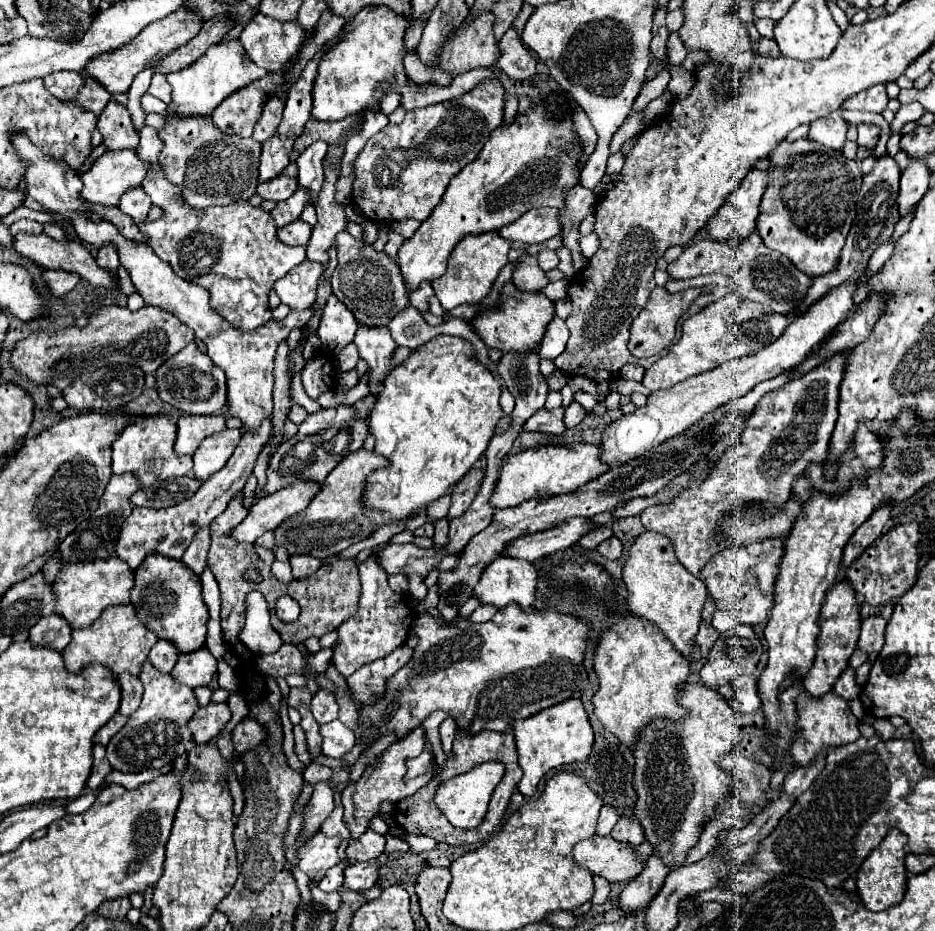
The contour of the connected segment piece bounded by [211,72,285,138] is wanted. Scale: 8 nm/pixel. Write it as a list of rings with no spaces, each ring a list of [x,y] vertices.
[[[269,74],[269,82],[257,80],[249,86],[233,92],[229,98],[225,98],[211,114],[213,124],[223,134],[235,134],[241,138],[249,138],[253,134],[253,126],[257,118],[261,116],[261,106],[265,96],[271,96],[277,86],[281,86],[285,80],[281,74]]]

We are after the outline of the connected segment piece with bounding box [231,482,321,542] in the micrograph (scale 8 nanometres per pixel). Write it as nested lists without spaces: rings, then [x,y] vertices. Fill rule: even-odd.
[[[301,482],[301,486],[287,486],[275,494],[257,500],[245,520],[231,530],[237,542],[255,542],[265,532],[277,528],[285,518],[301,512],[309,500],[319,492],[317,482]]]

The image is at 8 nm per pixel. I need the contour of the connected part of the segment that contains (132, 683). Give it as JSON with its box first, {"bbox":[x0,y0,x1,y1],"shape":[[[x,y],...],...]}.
{"bbox":[115,674,143,716],"shape":[[[121,674],[115,680],[117,680],[119,688],[121,688],[121,704],[119,704],[117,712],[129,716],[129,714],[133,714],[133,710],[137,710],[137,706],[141,702],[143,686],[141,686],[139,678],[131,676],[131,674]]]}

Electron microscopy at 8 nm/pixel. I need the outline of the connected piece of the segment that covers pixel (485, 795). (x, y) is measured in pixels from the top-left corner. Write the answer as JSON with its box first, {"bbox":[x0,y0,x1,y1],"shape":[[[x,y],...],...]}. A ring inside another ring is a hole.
{"bbox":[435,762,505,830],"shape":[[[483,762],[483,764],[475,766],[473,770],[439,784],[437,794],[435,794],[435,804],[439,806],[439,810],[445,814],[445,818],[453,826],[465,828],[465,830],[475,828],[477,824],[481,824],[481,818],[485,816],[491,794],[495,790],[495,786],[499,784],[499,780],[503,778],[503,772],[505,772],[505,766],[501,762]]]}

